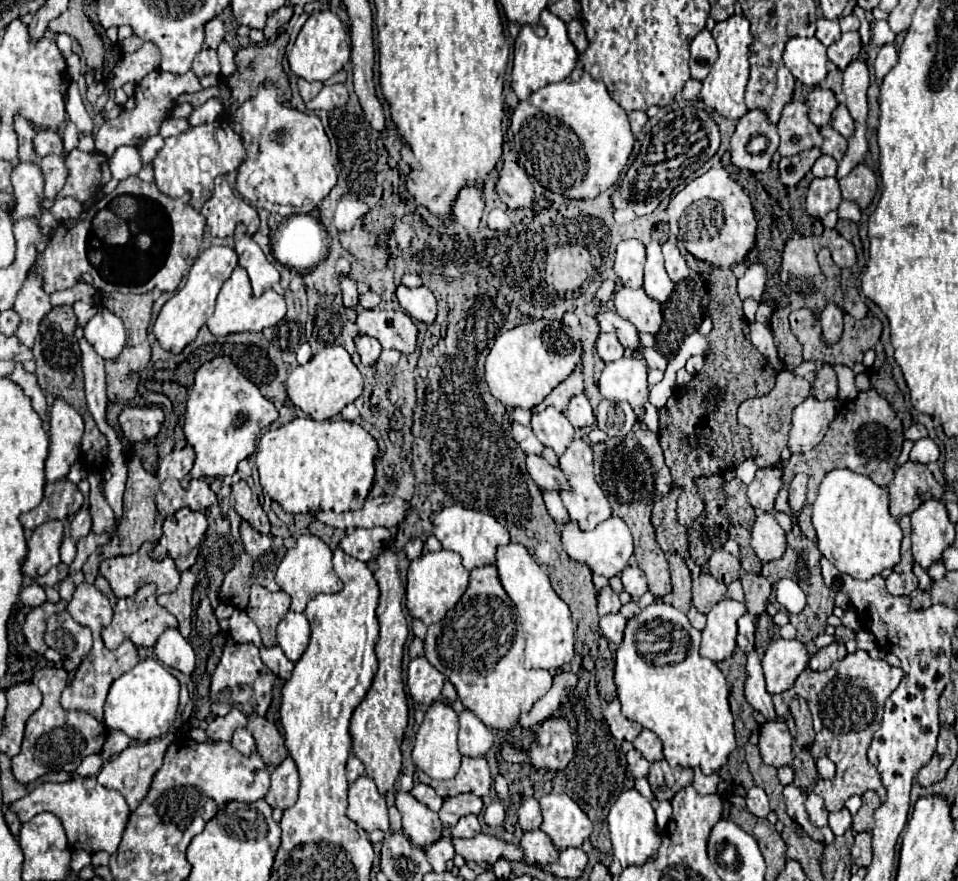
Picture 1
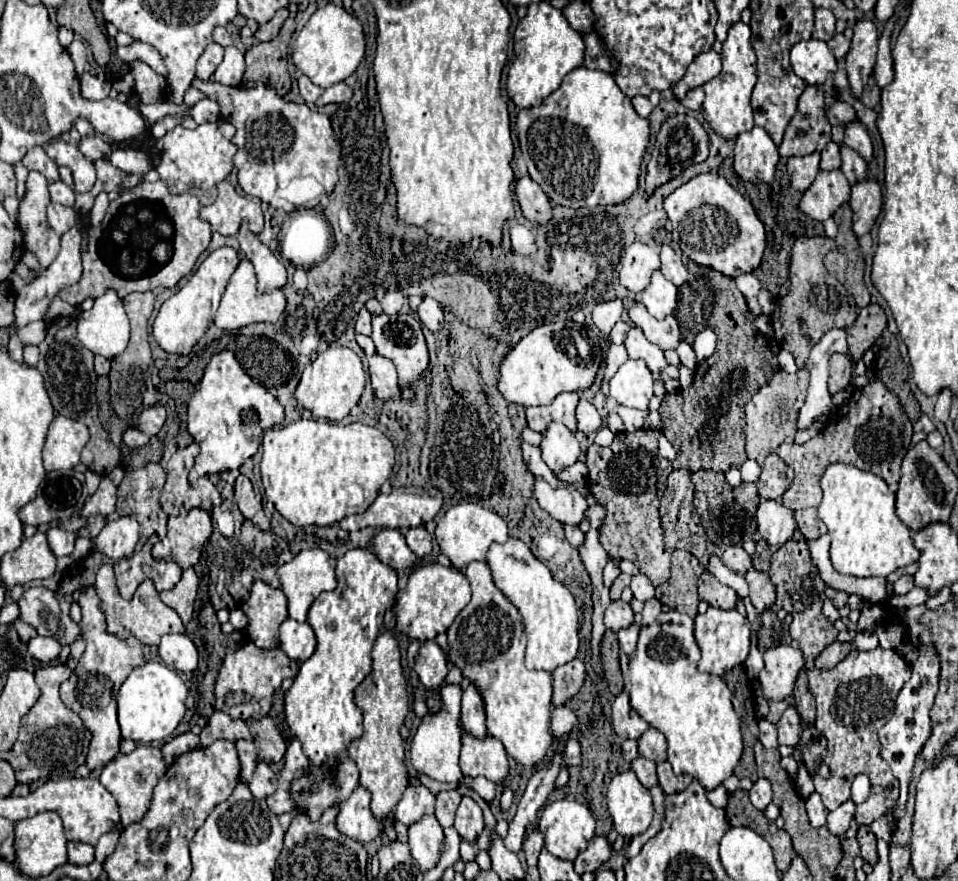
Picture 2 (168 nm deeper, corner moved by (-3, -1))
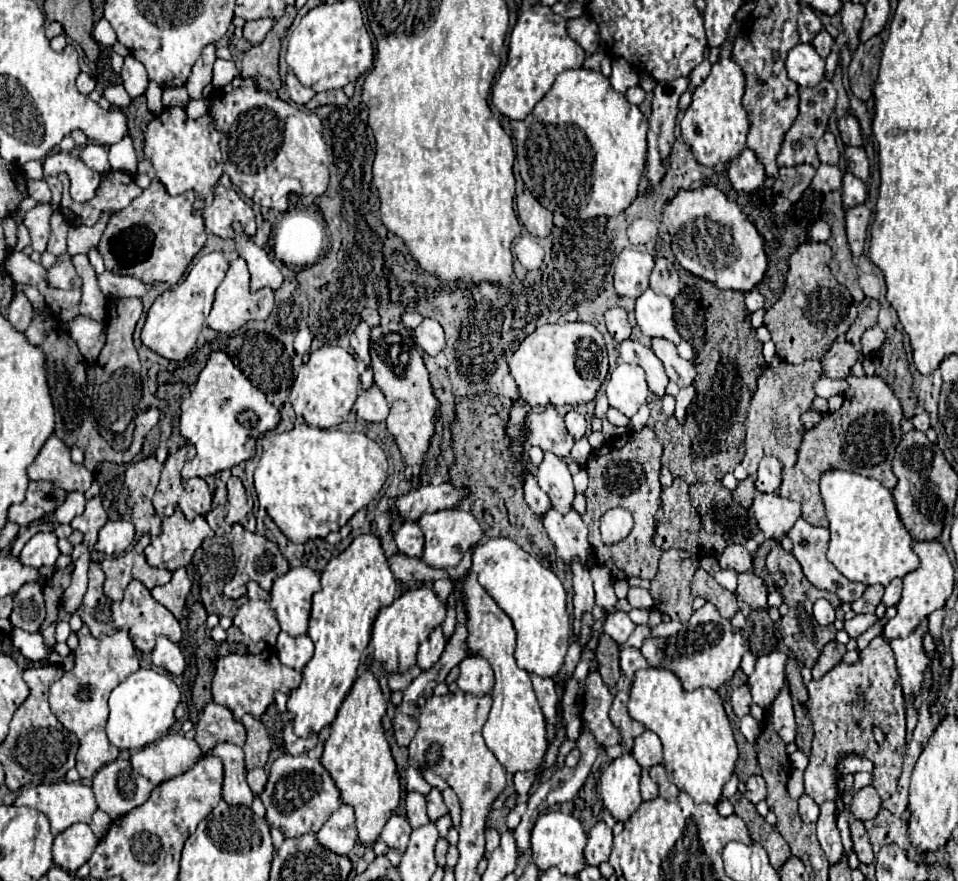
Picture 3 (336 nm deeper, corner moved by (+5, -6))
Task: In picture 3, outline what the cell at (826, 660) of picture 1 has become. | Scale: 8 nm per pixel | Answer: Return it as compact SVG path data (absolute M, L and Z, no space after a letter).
M832 641L826 644L826 648L822 650L822 654L820 654L818 662L816 662L816 664L814 664L814 668L812 668L812 676L814 676L814 680L822 678L828 670L832 670L836 664L842 661L846 652L846 646L838 643L837 641Z

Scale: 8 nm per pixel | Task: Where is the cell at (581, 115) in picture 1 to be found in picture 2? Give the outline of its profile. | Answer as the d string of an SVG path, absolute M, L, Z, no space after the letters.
M576 67L562 79L562 85L542 101L540 107L522 109L518 113L516 131L530 177L556 205L572 209L618 205L630 199L638 189L638 175L650 141L650 123L634 111L632 101L620 91L614 77L606 71Z

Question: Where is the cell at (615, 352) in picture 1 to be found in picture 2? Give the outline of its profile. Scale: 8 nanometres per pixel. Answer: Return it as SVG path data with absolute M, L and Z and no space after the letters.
M618 321L616 325L614 325L614 329L612 329L612 341L616 343L616 345L622 345L624 343L624 339L626 339L626 333L630 331L630 323L624 323L624 321Z

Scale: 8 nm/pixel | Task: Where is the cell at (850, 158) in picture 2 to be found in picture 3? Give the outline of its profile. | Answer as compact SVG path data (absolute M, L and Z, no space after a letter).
M846 170L844 178L842 178L842 202L844 202L844 206L846 208L856 206L856 204L862 204L864 200L866 200L864 182Z

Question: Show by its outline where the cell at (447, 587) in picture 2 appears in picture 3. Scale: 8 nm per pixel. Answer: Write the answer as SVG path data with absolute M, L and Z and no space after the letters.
M422 584L406 590L398 600L394 600L388 608L382 608L372 628L372 648L374 658L380 660L388 672L408 670L416 664L416 650L422 640L430 636L434 628L438 628L446 618L446 604L438 598L432 584Z

